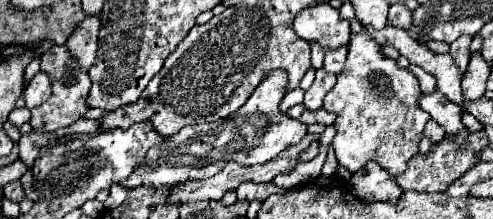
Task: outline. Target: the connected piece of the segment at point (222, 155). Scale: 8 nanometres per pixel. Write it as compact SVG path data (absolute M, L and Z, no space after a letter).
M275 71L267 79L263 79L263 85L255 89L255 93L249 97L247 105L239 109L239 113L233 113L223 121L183 127L179 133L165 137L161 145L155 145L147 151L145 163L137 167L119 185L127 191L137 189L141 185L161 189L177 185L179 181L207 179L219 173L229 161L235 161L239 165L257 165L279 155L289 145L297 145L307 135L307 127L279 113L279 103L285 95L285 83L287 75Z

